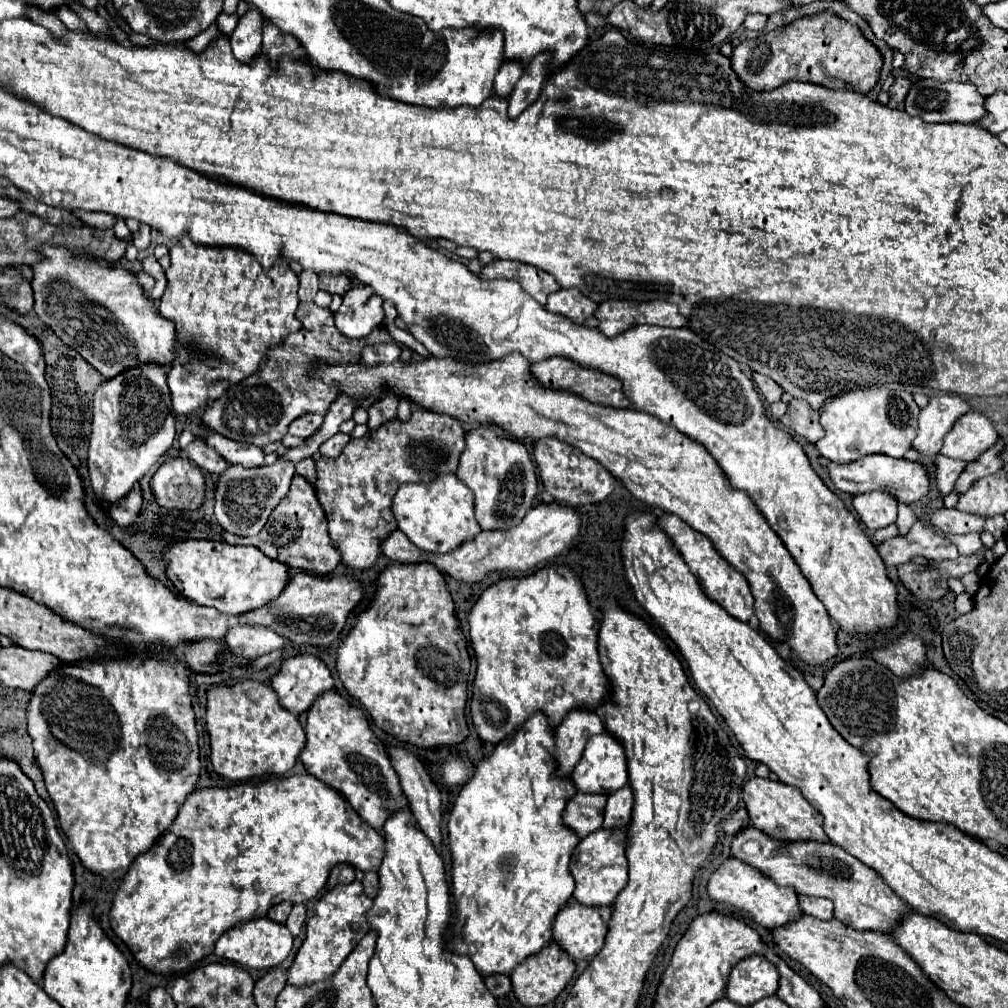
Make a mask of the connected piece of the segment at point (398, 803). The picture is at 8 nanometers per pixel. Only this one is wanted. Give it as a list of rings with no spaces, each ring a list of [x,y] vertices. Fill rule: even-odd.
[[[325,692],[307,712],[305,732],[307,744],[301,752],[301,760],[307,772],[341,792],[363,822],[383,836],[383,822],[391,818],[391,814],[405,810],[409,802],[403,798],[403,790],[399,790],[399,776],[391,766],[385,746],[371,732],[361,708],[351,706],[337,692]]]

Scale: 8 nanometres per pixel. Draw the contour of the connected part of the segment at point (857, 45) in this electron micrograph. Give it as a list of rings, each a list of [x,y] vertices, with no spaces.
[[[821,12],[777,28],[769,34],[743,40],[733,50],[731,66],[737,78],[743,80],[743,84],[751,90],[775,90],[789,80],[805,80],[831,90],[849,88],[867,94],[879,80],[883,58],[879,50],[863,38],[857,26],[837,18],[835,14]]]

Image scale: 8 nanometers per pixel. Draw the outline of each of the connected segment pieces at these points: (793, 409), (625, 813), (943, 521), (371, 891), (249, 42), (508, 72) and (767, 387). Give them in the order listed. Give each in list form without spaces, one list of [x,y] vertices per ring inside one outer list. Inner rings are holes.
[[[791,400],[787,406],[787,412],[783,414],[783,418],[779,418],[779,422],[785,428],[797,432],[801,438],[805,438],[811,444],[823,438],[823,428],[819,424],[819,412],[811,410],[811,406],[803,400]]]
[[[629,786],[609,794],[607,806],[605,806],[603,828],[607,828],[607,830],[625,828],[631,820],[631,808],[633,808],[633,794],[631,794]]]
[[[935,510],[927,518],[933,526],[937,526],[945,534],[969,534],[969,532],[979,532],[985,524],[985,518],[975,518],[973,514],[965,514],[959,510]]]
[[[365,872],[365,878],[363,878],[363,888],[365,888],[365,894],[367,894],[369,898],[375,898],[375,896],[377,896],[377,886],[379,886],[377,872]]]
[[[251,8],[245,16],[239,18],[239,24],[229,38],[235,58],[239,62],[251,62],[255,54],[261,52],[261,36],[263,36],[263,16],[257,8]]]
[[[515,62],[501,64],[501,68],[495,76],[495,82],[493,82],[493,92],[501,98],[507,98],[521,74],[523,74],[523,68],[519,64],[515,64]]]
[[[753,374],[753,378],[751,378],[753,382],[755,382],[755,386],[757,386],[757,390],[759,390],[759,394],[763,396],[763,400],[765,402],[779,402],[781,400],[781,394],[783,394],[783,390],[769,378],[769,376],[763,376],[763,374]]]

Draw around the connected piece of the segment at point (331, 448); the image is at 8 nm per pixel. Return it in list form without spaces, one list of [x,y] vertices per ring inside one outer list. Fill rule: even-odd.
[[[337,432],[337,434],[331,436],[327,442],[321,444],[319,452],[321,452],[323,456],[327,456],[327,458],[337,458],[337,456],[341,454],[343,446],[345,446],[349,440],[351,440],[349,434],[341,434],[341,432]]]

